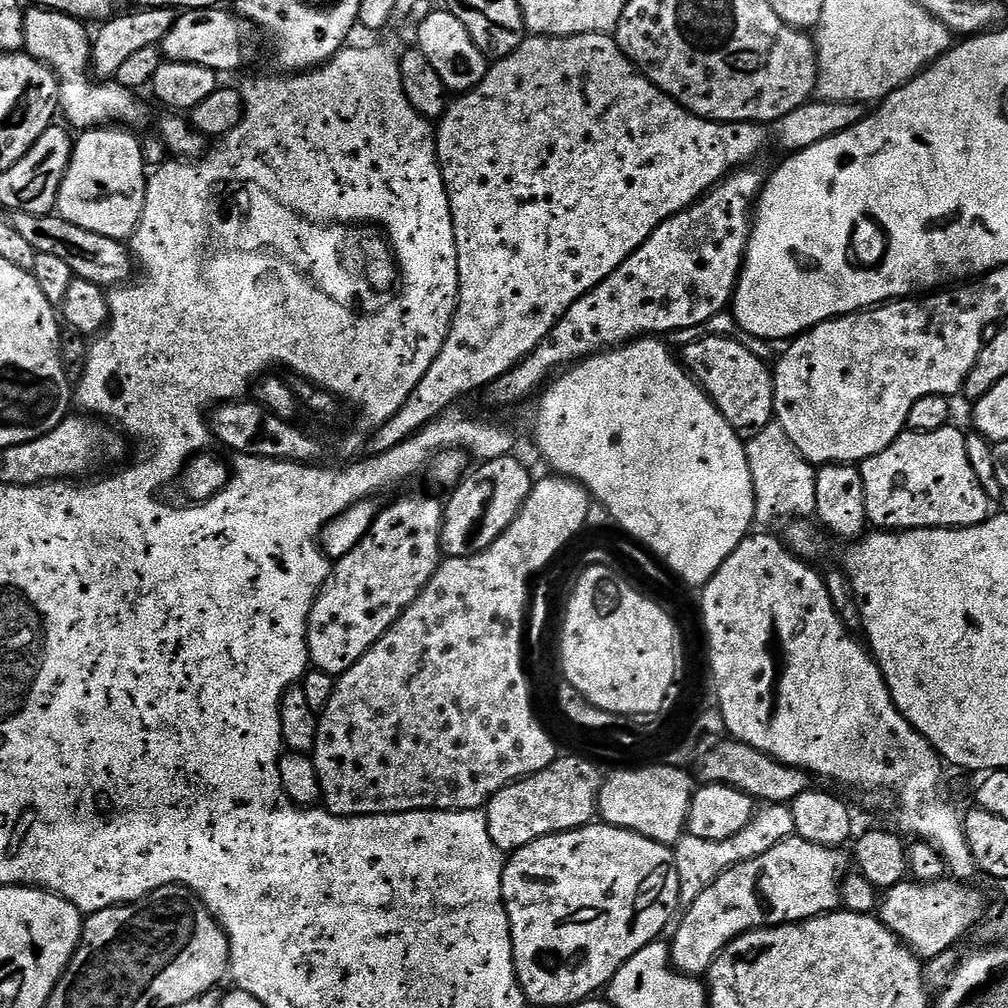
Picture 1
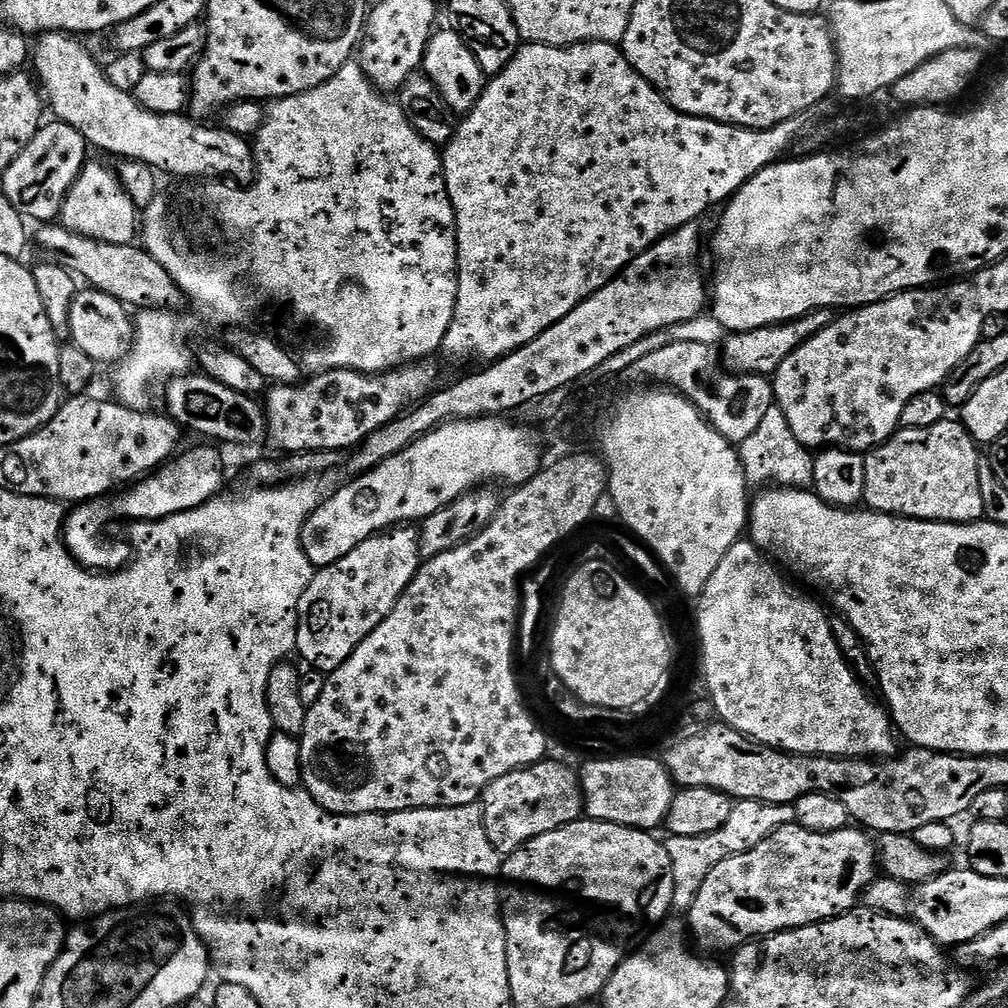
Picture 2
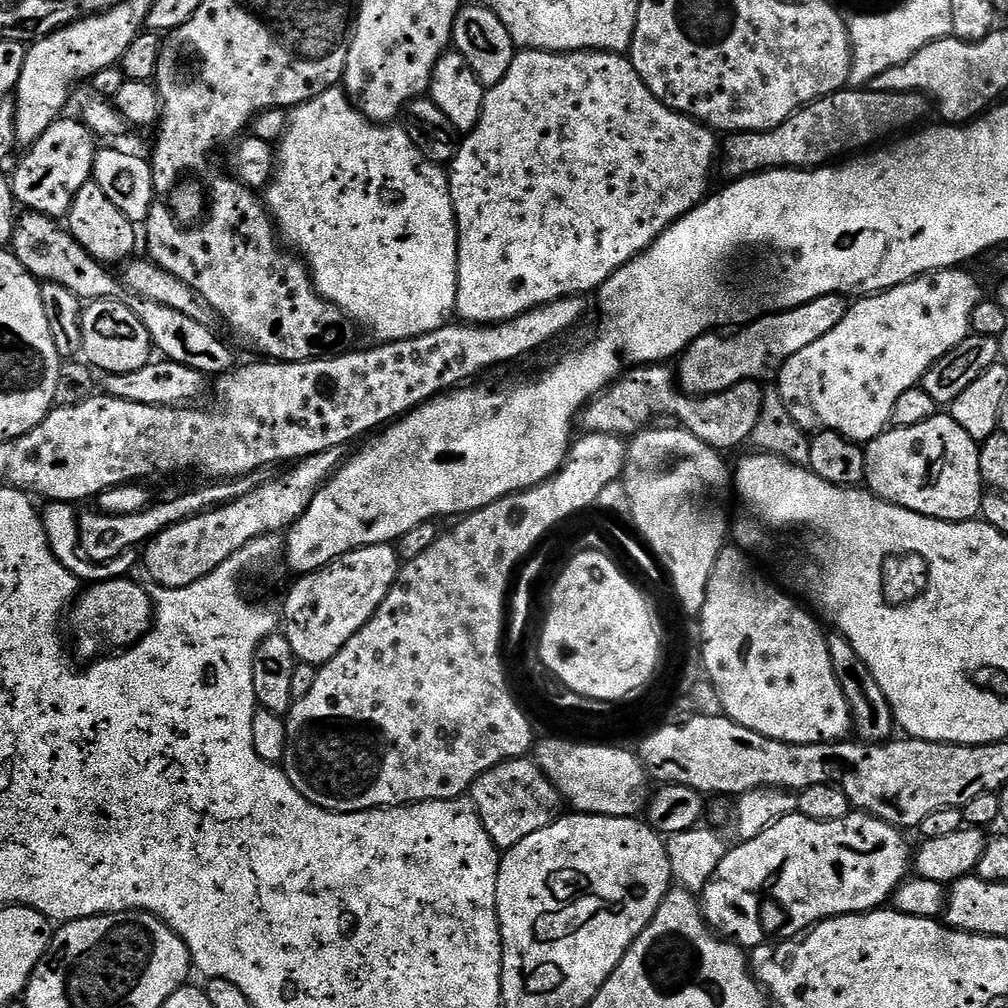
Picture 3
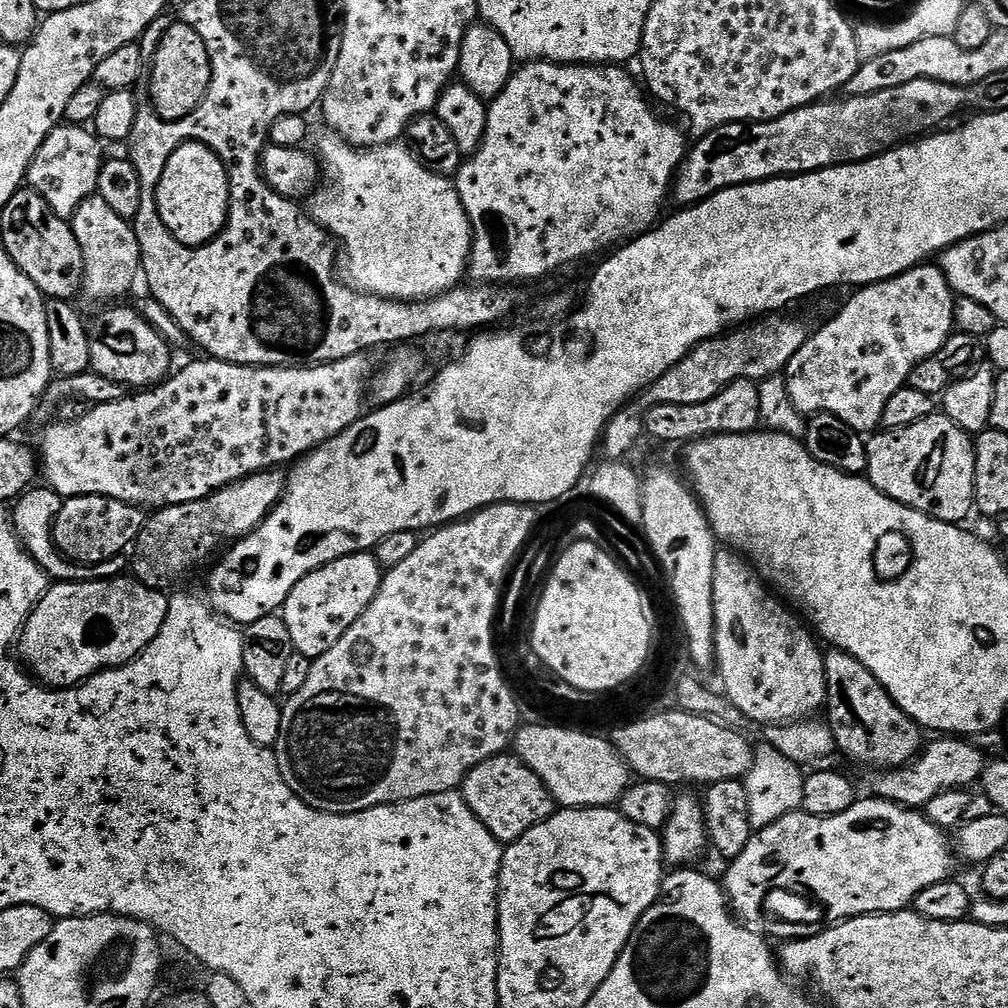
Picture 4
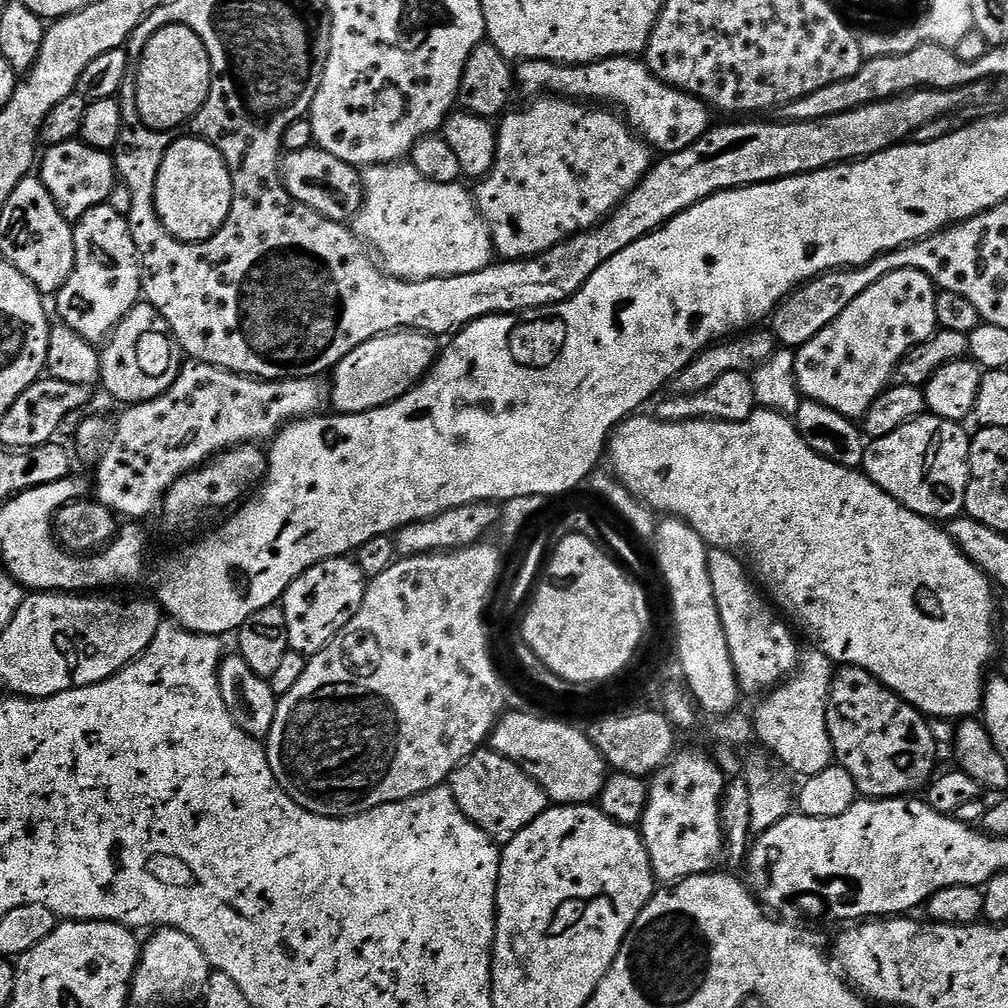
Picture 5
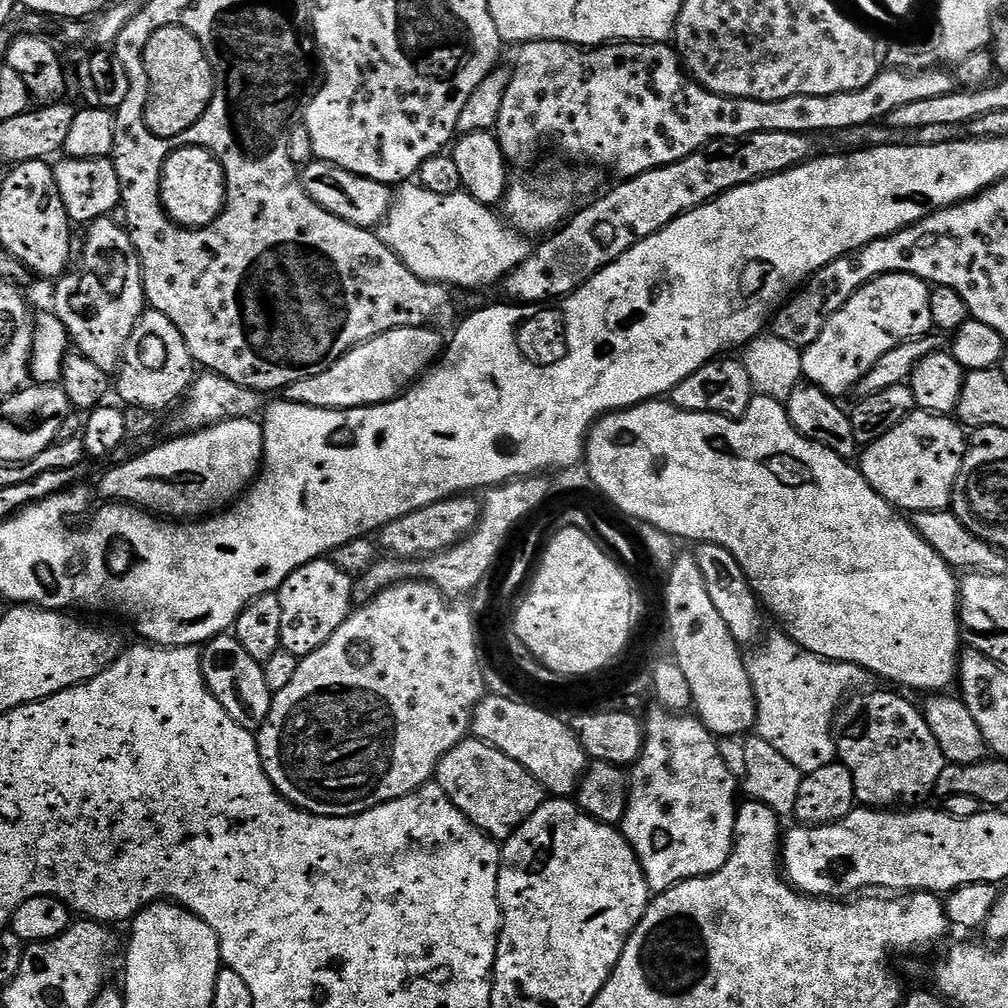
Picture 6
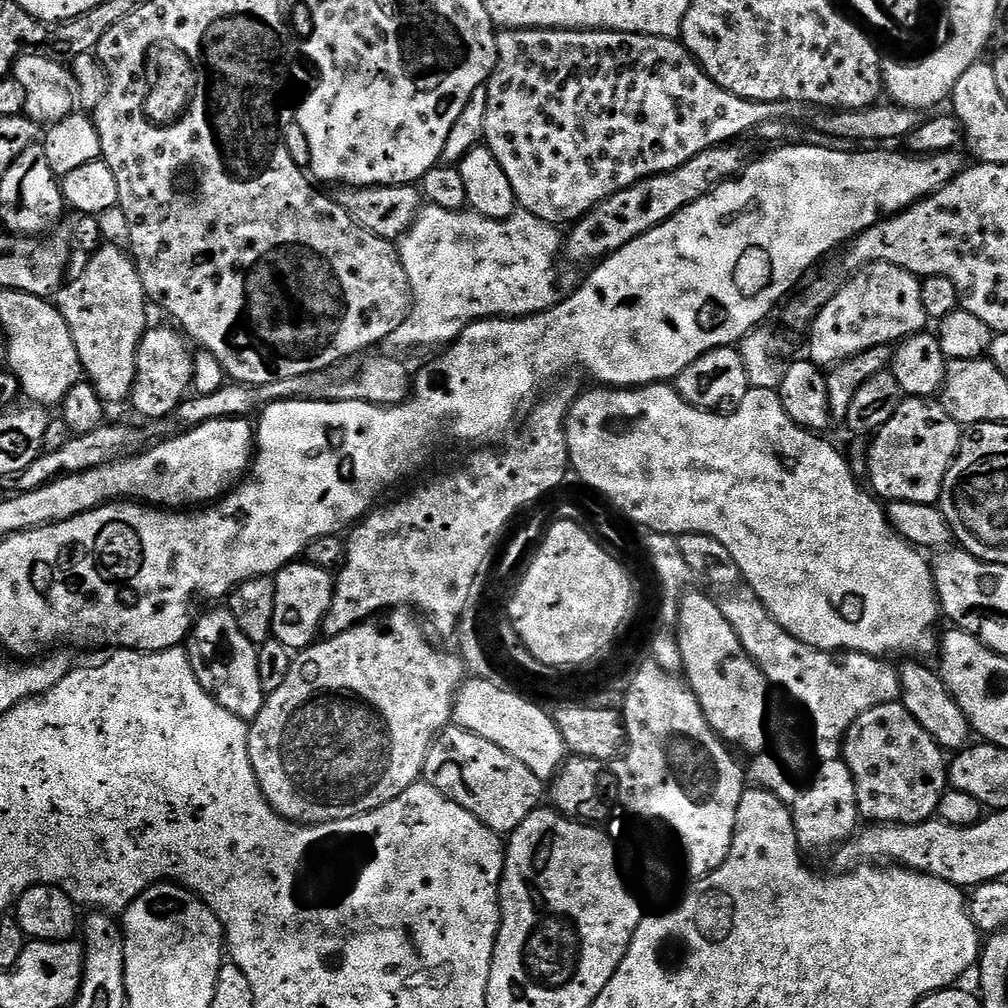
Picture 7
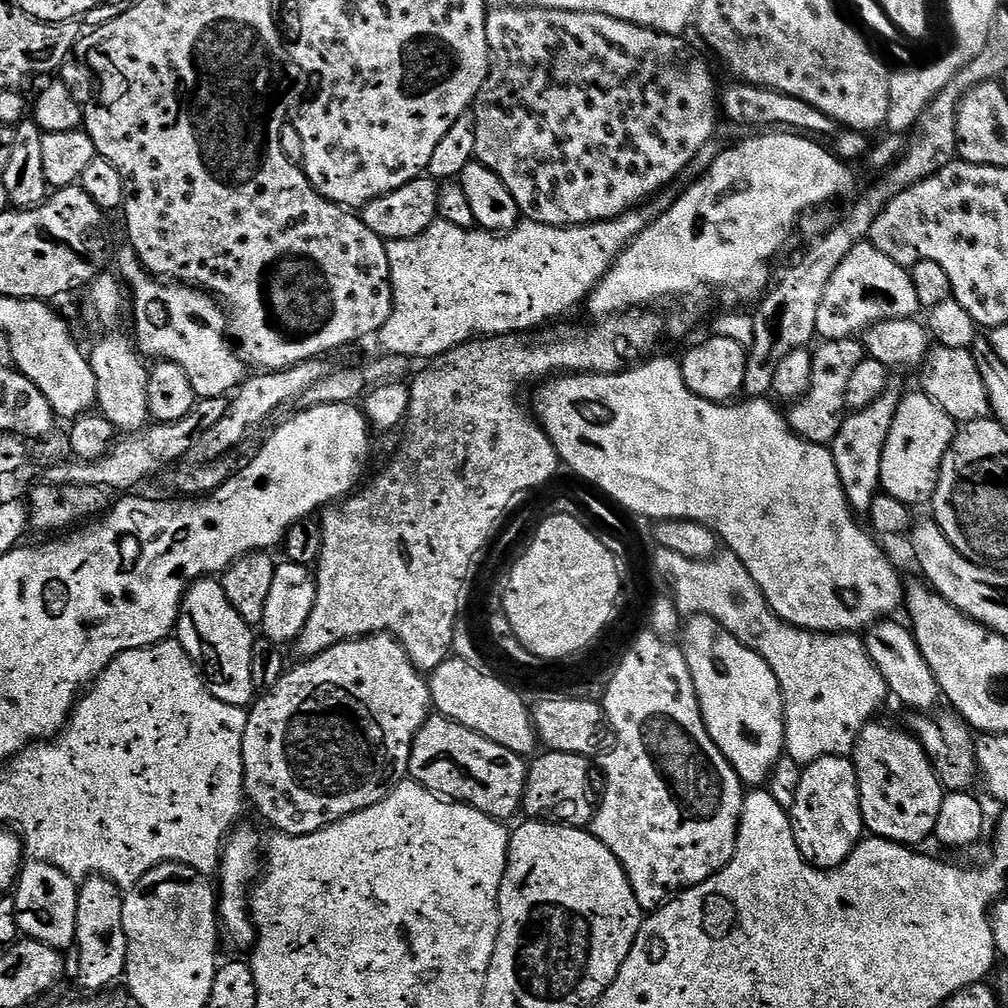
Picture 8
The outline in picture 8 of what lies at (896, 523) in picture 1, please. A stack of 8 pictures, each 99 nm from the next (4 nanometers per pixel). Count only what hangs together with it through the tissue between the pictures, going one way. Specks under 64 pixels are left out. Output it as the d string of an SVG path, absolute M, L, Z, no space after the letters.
M913 390L909 396L905 395L896 407L894 426L890 426L890 438L886 438L886 450L882 450L880 487L883 492L909 506L927 505L936 493L940 467L956 437L957 427L946 410L942 410L942 406L938 406L925 392Z

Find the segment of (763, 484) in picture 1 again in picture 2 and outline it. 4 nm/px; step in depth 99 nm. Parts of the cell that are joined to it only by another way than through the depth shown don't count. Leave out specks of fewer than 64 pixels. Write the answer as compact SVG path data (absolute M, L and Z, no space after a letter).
M778 406L766 410L762 423L746 442L738 445L738 451L749 485L808 488L812 484L816 460L813 449L805 448L798 438L794 438L794 430L790 430L790 422L786 422L786 414L782 414Z

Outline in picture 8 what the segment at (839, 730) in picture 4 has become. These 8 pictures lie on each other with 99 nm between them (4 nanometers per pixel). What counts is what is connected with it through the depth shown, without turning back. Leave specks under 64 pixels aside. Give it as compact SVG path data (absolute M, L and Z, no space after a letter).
M869 722L852 747L851 762L856 768L860 809L864 827L873 837L905 846L920 846L938 826L938 810L946 789L941 784L926 750L911 731Z

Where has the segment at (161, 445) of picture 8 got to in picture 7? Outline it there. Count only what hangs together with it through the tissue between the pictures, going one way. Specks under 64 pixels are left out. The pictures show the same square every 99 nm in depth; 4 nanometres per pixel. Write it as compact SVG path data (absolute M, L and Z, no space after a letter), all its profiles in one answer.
M105 422L100 427L95 428L90 434L72 436L68 438L68 441L61 448L56 448L53 452L51 450L41 452L37 460L30 462L30 466L26 466L26 470L22 470L16 476L7 477L8 492L16 494L34 491L35 488L40 488L65 474L88 471L91 468L110 463L117 459L118 454L135 453L141 447L139 444L146 440L145 433L141 429L140 432L136 428L131 428L128 424Z

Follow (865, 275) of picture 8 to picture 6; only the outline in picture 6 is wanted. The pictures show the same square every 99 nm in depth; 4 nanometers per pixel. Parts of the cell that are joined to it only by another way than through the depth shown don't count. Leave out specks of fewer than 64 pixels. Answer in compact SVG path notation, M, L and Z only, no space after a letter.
M886 274L880 276L877 280L871 280L866 286L862 286L826 322L822 334L814 338L810 347L803 349L802 352L802 370L804 371L804 380L814 387L820 387L828 396L841 398L847 392L851 393L866 374L870 374L874 362L882 358L882 354L890 354L894 346L898 346L907 340L913 340L919 336L927 336L933 331L933 325L930 314L931 291L925 281L919 280L917 276L910 274Z

